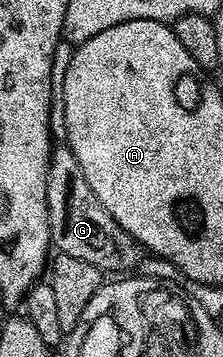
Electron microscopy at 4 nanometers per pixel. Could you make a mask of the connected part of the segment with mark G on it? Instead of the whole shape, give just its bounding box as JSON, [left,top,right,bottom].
[46,143,144,275]

